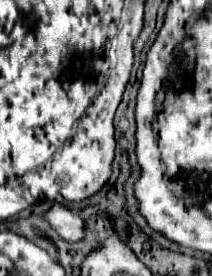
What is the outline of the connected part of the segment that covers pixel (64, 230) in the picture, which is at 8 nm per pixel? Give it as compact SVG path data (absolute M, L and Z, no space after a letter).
M55 203L45 213L45 219L65 241L77 243L85 239L85 221L77 213L73 213L69 207Z

